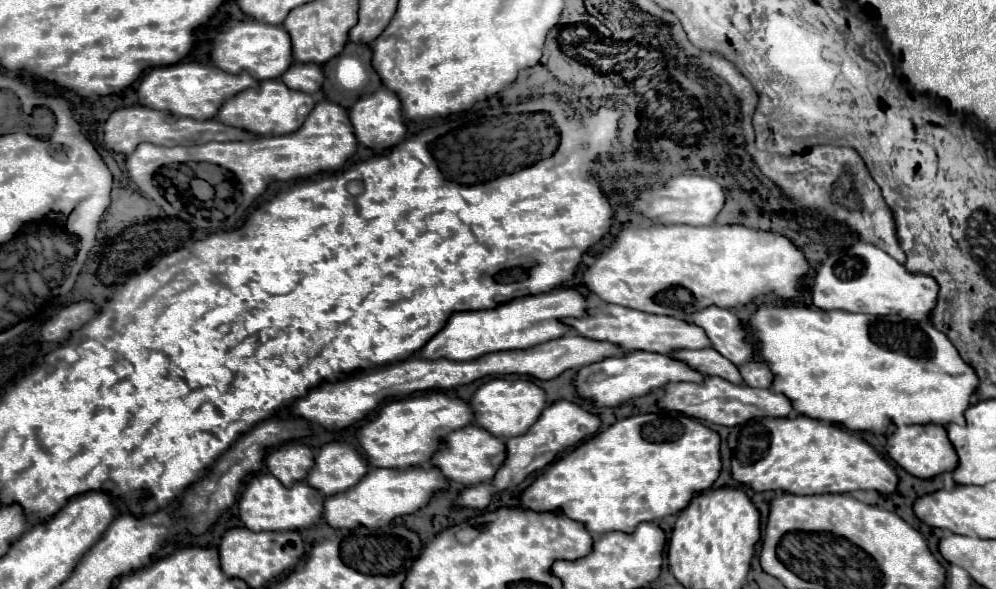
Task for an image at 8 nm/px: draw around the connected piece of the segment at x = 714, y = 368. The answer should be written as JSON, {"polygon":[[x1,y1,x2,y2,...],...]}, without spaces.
{"polygon":[[704,348,704,350,684,350,684,352,674,352,670,354,672,358,688,362,688,366,696,368,704,376,720,376,732,384,744,384,738,366,732,364,728,358,724,358,720,352,714,348]]}

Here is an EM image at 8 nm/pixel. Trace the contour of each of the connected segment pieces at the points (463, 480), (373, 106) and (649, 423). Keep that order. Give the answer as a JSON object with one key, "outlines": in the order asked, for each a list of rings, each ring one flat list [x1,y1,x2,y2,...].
{"outlines":[[[470,424,470,426,464,426,464,428,456,430,456,432,448,434,446,448,438,450,432,456,430,462,434,466,438,466,448,480,460,482,464,486,474,486,474,484,480,484,480,482,490,482,504,460,506,460,504,440,498,438,498,436,492,436,488,430,484,430,484,428,476,426,476,424]],[[380,88,372,94,362,96,350,110,350,122,354,126,356,138,360,144,372,148,372,150,386,150,396,146,404,134,406,134,406,120,402,114,402,104,396,92,388,90,388,88]],[[680,412,638,414,624,418,604,432,550,464,522,494,522,506,536,512,564,512,582,522,590,532,632,532,640,522,652,522,676,514,688,506,694,494,710,488,722,470,720,436,696,418]]]}

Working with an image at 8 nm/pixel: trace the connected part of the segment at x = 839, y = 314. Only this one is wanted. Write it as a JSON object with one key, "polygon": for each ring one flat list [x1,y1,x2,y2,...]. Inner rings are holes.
{"polygon":[[760,306,750,320,750,326,754,328,754,334,760,340,760,354,768,362,768,366,774,374,772,390,788,396,798,414,804,414,814,420,830,422,830,424,842,424,852,432,892,434,896,430,894,418,900,418,900,422,904,422,904,424,940,424,940,426,948,426,952,422,964,424,964,412,970,406,970,398,980,382,974,368,968,366,960,358,956,346,948,340,948,336,944,332,936,330,928,320,912,322,912,320,904,320,902,316,868,316,868,314,854,314,854,312,844,312,844,310,828,310,826,312,826,310,812,310,812,308,804,308,804,306]]}

